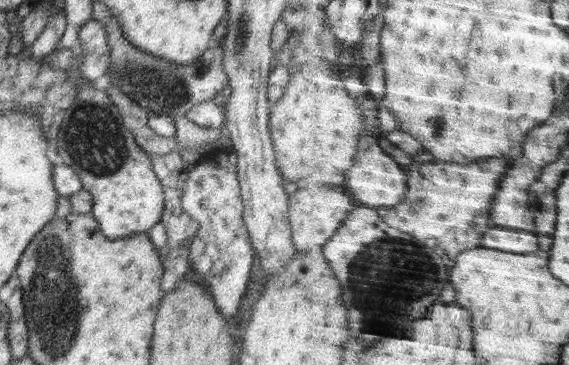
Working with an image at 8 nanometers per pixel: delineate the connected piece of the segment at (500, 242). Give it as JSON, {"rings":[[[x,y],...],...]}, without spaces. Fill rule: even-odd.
{"rings":[[[493,225],[481,239],[490,249],[514,251],[514,253],[534,253],[540,249],[538,233]]]}

